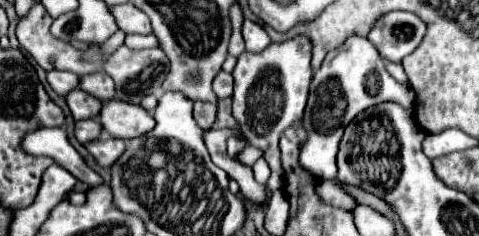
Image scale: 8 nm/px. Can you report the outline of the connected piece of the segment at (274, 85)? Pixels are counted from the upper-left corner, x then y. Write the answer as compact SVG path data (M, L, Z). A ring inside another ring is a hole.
M298 36L282 44L270 44L260 54L244 52L238 56L238 64L234 68L232 116L238 122L246 142L264 152L264 158L272 170L272 176L268 180L270 190L278 190L284 186L284 170L280 162L278 142L284 130L302 118L308 100L308 86L312 80L310 50L310 40Z

